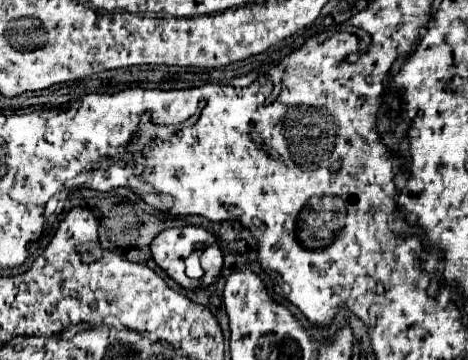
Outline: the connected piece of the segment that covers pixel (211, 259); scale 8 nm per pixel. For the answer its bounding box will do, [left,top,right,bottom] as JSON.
[151,225,223,289]

